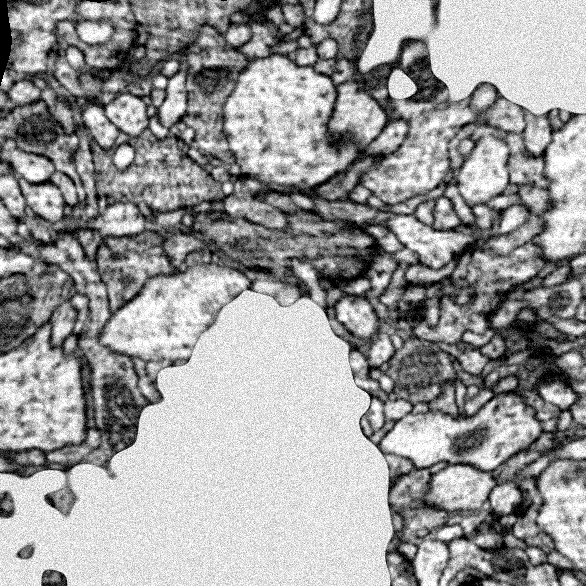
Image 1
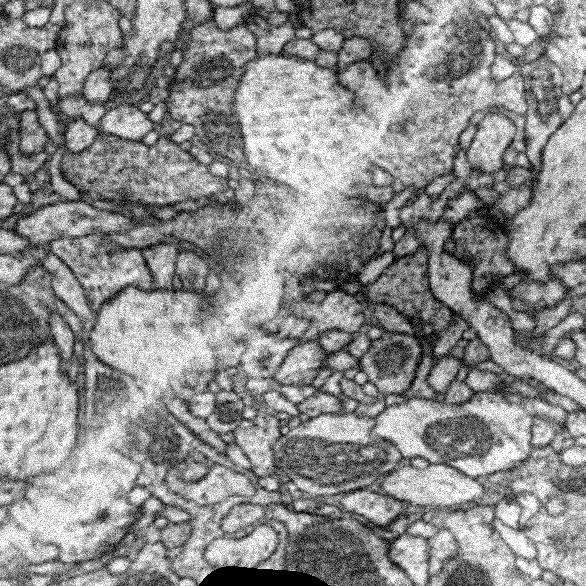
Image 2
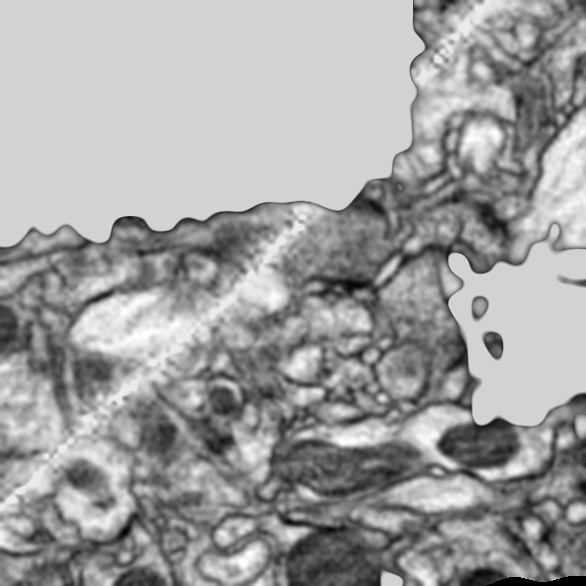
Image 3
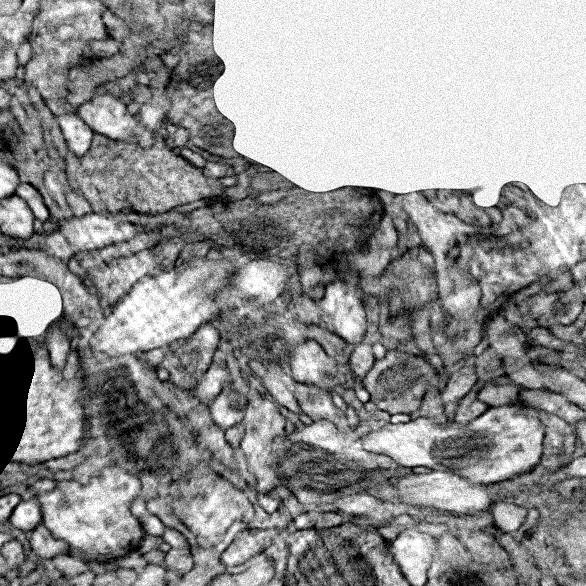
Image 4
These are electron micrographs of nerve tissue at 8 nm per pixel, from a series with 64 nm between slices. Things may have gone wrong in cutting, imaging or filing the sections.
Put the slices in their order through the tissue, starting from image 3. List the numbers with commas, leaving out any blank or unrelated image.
3, 2, 4, 1

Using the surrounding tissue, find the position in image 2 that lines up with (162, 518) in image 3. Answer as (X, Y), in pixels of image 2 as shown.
(164, 518)

